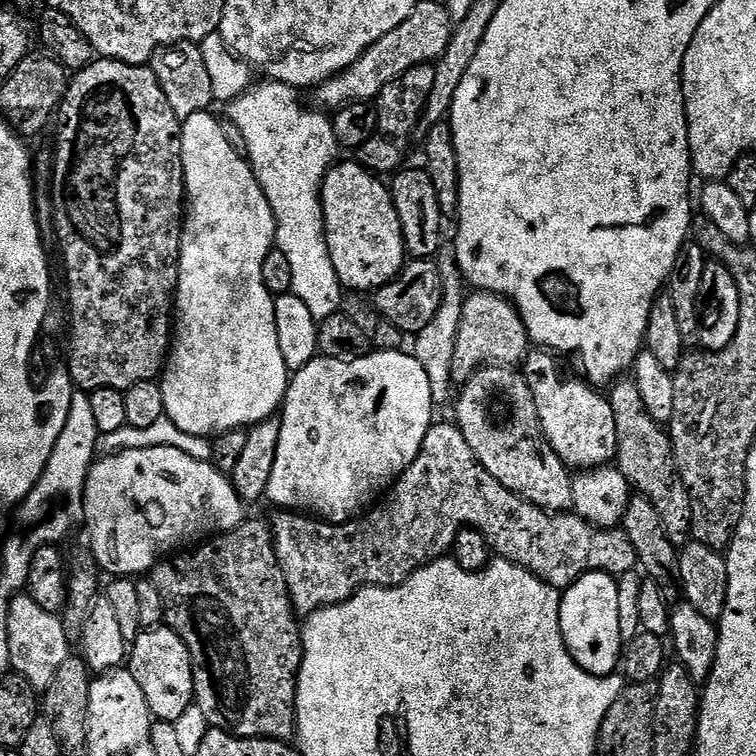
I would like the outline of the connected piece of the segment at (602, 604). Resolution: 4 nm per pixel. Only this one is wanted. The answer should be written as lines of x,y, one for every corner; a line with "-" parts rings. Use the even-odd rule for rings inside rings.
587,572
566,589
560,598
562,638
578,666
595,676
610,676
619,669
620,654
626,643
618,630
617,577
606,572

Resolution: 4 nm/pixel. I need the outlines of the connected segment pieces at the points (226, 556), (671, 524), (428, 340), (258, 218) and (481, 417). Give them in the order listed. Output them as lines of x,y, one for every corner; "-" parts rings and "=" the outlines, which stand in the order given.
246,518
234,530
205,539
203,542
197,543
191,550
169,555
167,558
161,559
152,569
150,579
154,582
154,586
158,586
158,594
162,594
162,606
167,627
174,629
182,638
182,642
186,642
186,650
190,650
192,669
194,670
194,690
196,691
194,702
200,707
202,714
206,714
206,722
211,727
220,728
224,732
230,732
232,735
242,738
258,736
265,740
291,741
296,734
296,679
304,657
304,641
302,628
298,623
298,613
292,606
286,578
282,574
282,566
276,557
276,547
272,545
272,530
269,521
=
624,378
613,383
607,398
614,410
614,426
618,430
615,467
628,479
629,485
639,495
645,496
654,510
658,510
658,518
662,518
662,526
670,542
677,546
689,543
692,536
690,494
682,482
680,471
676,469
671,435
648,416
646,402
642,402
642,394
631,379
=
445,247
439,253
436,265
444,279
442,306
438,306
438,314
434,314
433,320
430,321
430,326
426,326
426,330
415,333
416,349
414,349
414,355
422,366
422,370
426,370
426,378
430,378
430,394
432,395
433,405
440,406
440,404
447,402
448,395
450,395
449,400
453,395
452,363
454,362
454,342
458,338
458,326
462,322
466,281
462,270
458,266
455,247
=
211,111
190,114
190,118
182,121
180,129
186,211
180,229
179,282
174,297
173,335
169,347
169,357
160,378
165,416
186,434
205,438
220,435
230,429
249,428
254,424
271,419
281,409
290,383
290,373
283,361
282,350
279,349
278,332
274,319
274,297
266,290
265,282
262,281
262,262
266,258
266,254
272,251
276,239
276,223
272,217
270,202
266,202
266,194
262,194
262,186
258,186
251,166
248,165
247,160
236,155
233,147
222,134
220,120
212,115
=
485,366
469,380
463,381
461,388
464,389
461,390
460,397
459,392
455,397
457,400
454,423
462,430
466,442
470,442
470,450
474,450
476,461
498,482
502,482
506,490
518,494
526,502
544,508
548,512
569,511
572,506
573,477
570,475
568,465
563,464
558,454
548,445
523,371
512,366

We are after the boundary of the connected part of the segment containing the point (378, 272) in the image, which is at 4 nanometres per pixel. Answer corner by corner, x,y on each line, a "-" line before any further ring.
348,158
345,164
333,164
332,169
324,175
324,185
320,191
326,246
330,246
330,262
334,262
334,270
341,285
356,294
371,294
376,289
386,286
386,282
400,274
406,263
402,222
392,201
389,185
385,181
383,184
380,180
383,179
379,175
369,172
367,168
356,163
355,159

